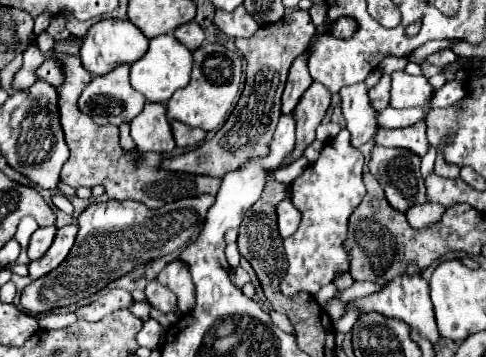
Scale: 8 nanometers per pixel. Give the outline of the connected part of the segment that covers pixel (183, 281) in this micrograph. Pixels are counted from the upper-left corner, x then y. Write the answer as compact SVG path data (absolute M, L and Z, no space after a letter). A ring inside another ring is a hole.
M180 261L168 263L156 275L156 281L162 283L164 287L170 287L170 291L176 293L178 307L182 309L182 313L188 313L194 307L194 285L190 281L190 275L188 275L188 269L184 263L180 263Z

